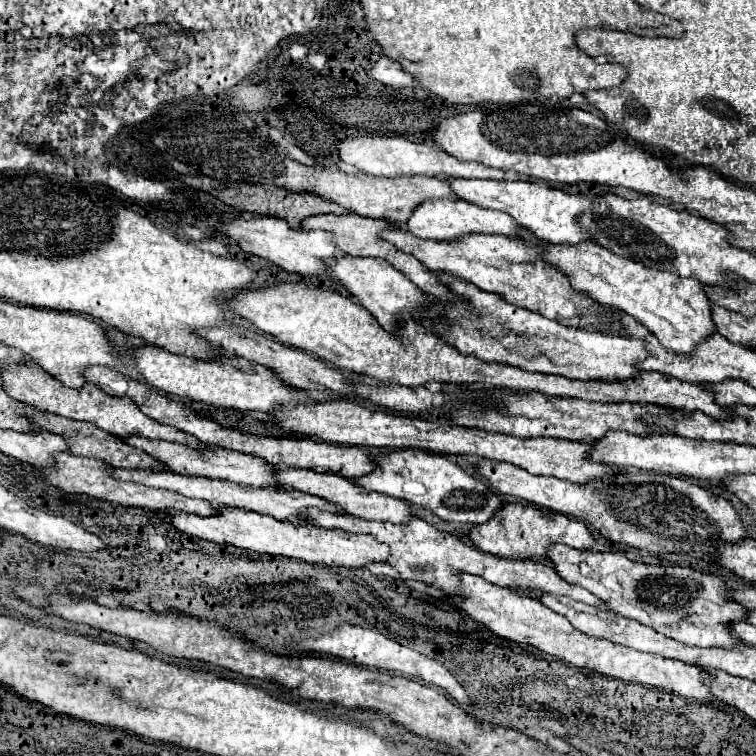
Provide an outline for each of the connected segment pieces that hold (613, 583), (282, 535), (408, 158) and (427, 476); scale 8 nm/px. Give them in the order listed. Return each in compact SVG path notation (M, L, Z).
M564 544L550 548L550 560L568 584L586 588L600 600L608 602L612 612L650 626L672 640L690 646L724 650L744 646L730 626L748 620L746 608L732 600L730 586L714 574L682 566L652 566L634 562L622 552L586 552Z
M218 508L218 516L200 518L194 514L170 514L172 524L186 534L196 538L204 538L218 544L234 544L246 550L254 550L260 554L274 554L274 556L288 556L300 558L304 562L316 562L324 566L344 566L344 568L364 568L376 562L388 562L390 548L388 544L378 542L370 534L350 534L344 530L328 530L320 526L294 526L288 522L274 520L270 516L262 516L256 512L246 512L238 508Z
M358 136L346 138L340 142L340 158L346 164L356 166L360 172L384 178L398 176L434 176L434 178L488 178L488 180L504 180L504 172L498 168L488 168L478 162L462 162L442 150L432 150L426 144L416 144L404 138L372 138Z
M396 450L390 454L378 454L374 460L378 460L378 468L362 478L356 478L356 484L366 490L386 492L388 496L404 498L412 504L424 506L442 520L484 524L494 516L494 512L504 506L504 500L492 488L488 488L488 484L470 476L446 454L432 454L424 450Z

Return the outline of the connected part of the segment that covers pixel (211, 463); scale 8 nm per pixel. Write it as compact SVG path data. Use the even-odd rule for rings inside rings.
M126 438L126 444L132 444L134 448L142 448L144 452L148 452L154 458L158 458L172 472L178 472L178 474L202 476L202 478L216 478L216 480L228 480L228 482L246 484L246 486L252 486L252 488L266 488L266 486L278 488L280 486L278 484L278 478L276 478L274 464L270 464L264 458L254 456L254 454L242 454L242 452L218 448L214 444L210 444L210 452L208 454L198 454L196 450L190 450L190 446L172 444L172 442L150 442L146 438Z

